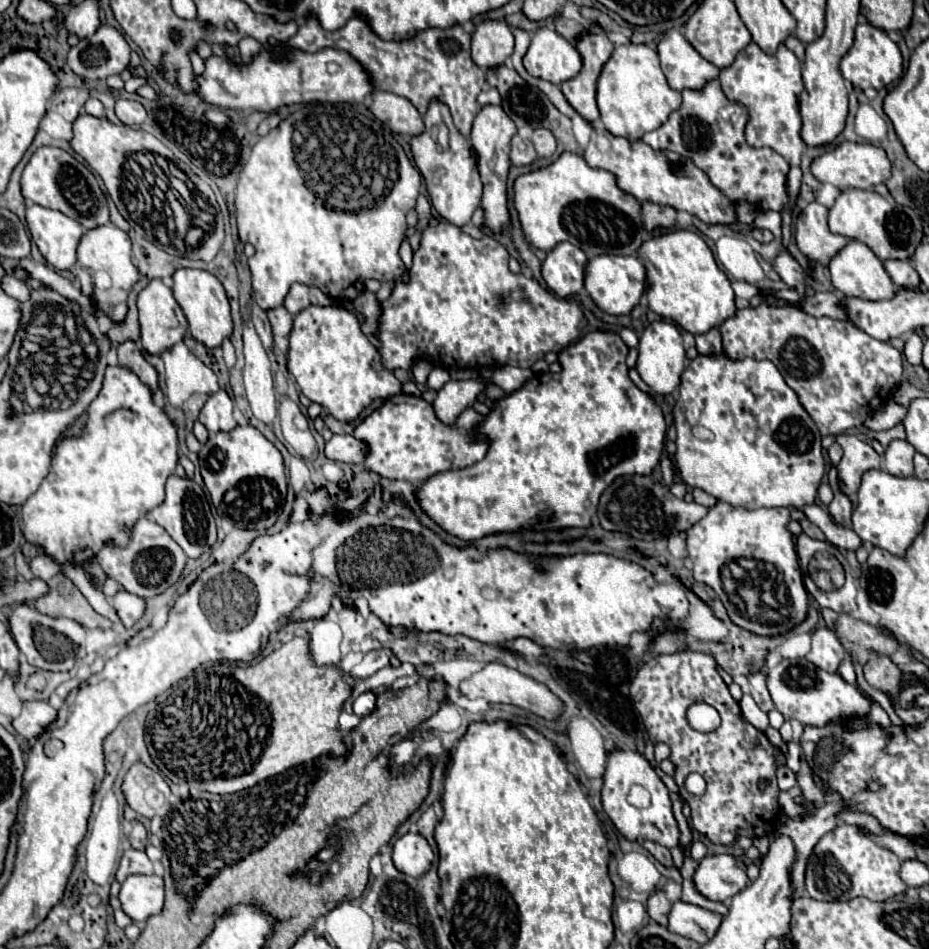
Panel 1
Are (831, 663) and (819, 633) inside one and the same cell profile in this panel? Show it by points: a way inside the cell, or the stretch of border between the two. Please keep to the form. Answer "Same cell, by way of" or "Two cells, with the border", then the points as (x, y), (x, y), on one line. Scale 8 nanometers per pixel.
Same cell, by way of (825, 647)

